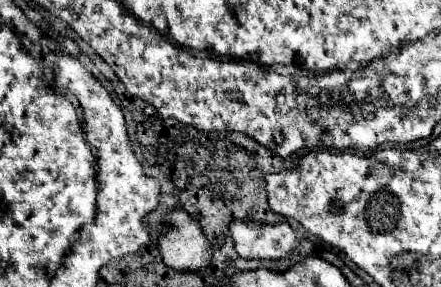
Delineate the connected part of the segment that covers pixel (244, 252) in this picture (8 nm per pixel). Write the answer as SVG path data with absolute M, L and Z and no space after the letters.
M231 221L229 233L235 243L235 251L245 259L283 259L289 257L299 239L289 223L253 223L253 221Z

